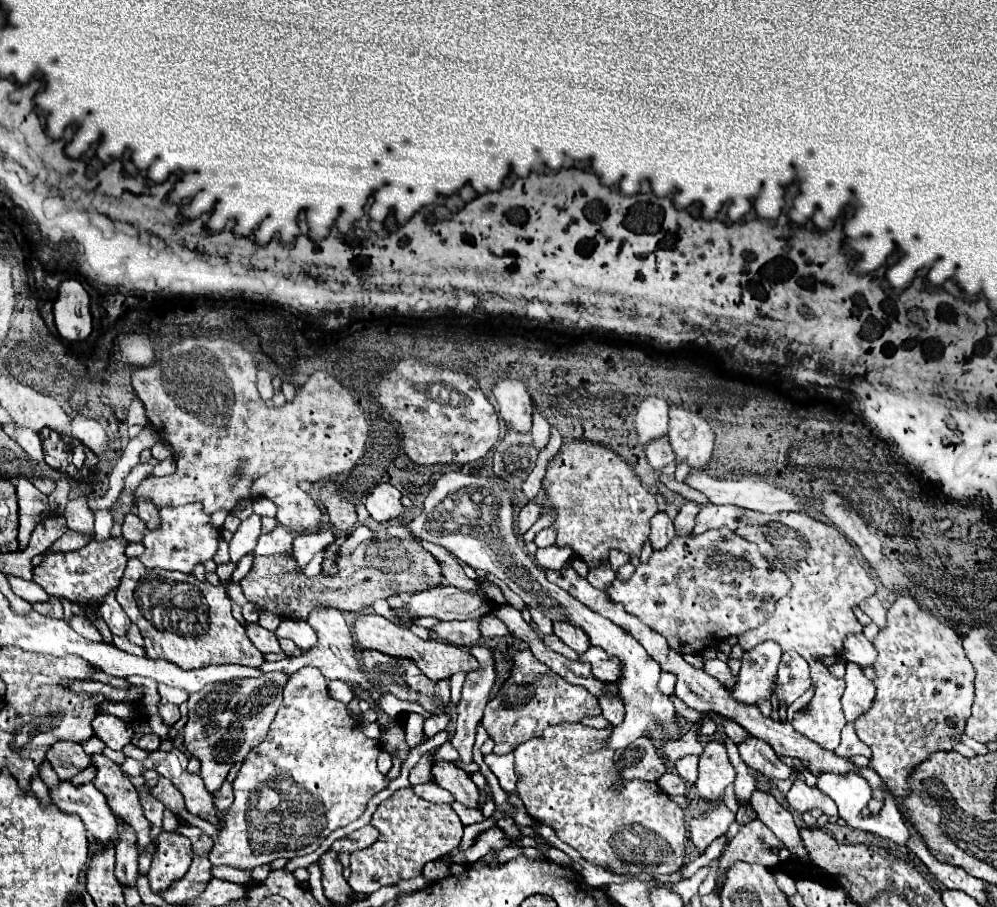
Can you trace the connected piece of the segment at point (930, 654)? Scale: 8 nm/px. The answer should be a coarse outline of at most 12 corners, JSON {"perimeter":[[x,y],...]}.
{"perimeter":[[898,598],[854,722],[896,796],[960,742],[974,698],[962,638]]}

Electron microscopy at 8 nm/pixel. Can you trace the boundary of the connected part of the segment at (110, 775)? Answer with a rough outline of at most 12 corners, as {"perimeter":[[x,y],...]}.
{"perimeter":[[94,754],[94,786],[112,812],[132,826],[138,852],[156,842],[140,794],[116,762]]}

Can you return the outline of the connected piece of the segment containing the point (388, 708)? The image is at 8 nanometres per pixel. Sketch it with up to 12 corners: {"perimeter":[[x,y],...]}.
{"perimeter":[[394,694],[380,696],[380,708],[390,718],[402,712],[418,712],[428,718],[428,712],[412,702],[402,702]]}

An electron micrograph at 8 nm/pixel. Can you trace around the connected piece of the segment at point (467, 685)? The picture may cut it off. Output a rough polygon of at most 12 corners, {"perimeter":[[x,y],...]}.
{"perimeter":[[472,646],[480,668],[468,672],[450,740],[460,760],[472,762],[482,710],[494,684],[486,646]]}

